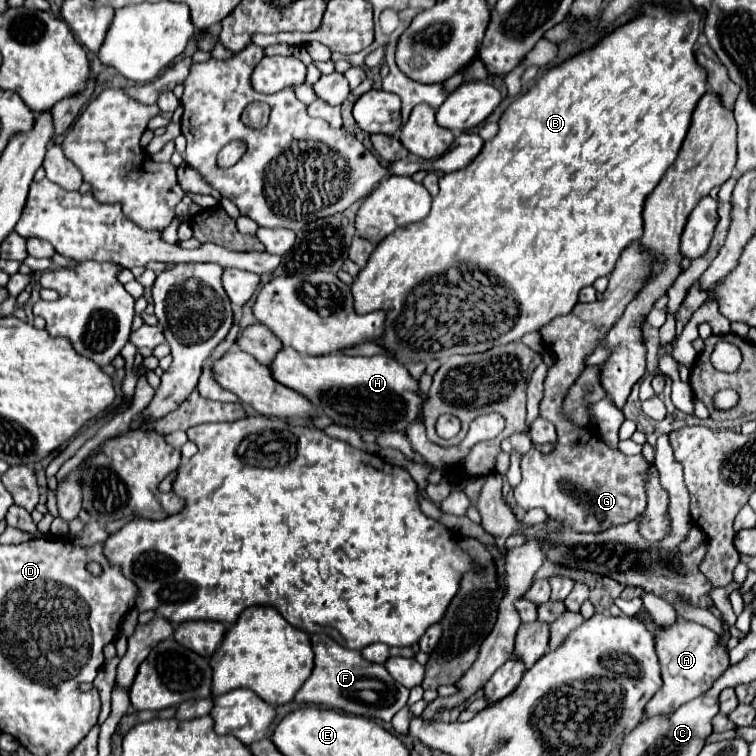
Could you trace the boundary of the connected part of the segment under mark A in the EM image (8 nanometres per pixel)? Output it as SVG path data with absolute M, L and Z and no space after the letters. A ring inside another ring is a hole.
M652 617L652 627L654 627L654 641L656 641L656 655L658 663L662 667L662 687L654 693L654 697L646 705L646 717L652 715L668 715L672 713L678 705L706 693L712 683L728 669L730 659L728 659L728 649L724 643L720 643L720 635L716 635L712 629L686 621L686 619L676 619L672 625L658 625Z

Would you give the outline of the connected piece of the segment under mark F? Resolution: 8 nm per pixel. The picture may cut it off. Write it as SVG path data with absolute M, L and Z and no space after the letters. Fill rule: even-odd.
M312 635L310 639L314 649L314 671L296 693L296 703L320 705L326 709L336 709L380 721L390 721L406 705L410 691L402 689L402 685L398 685L390 677L384 665L368 665L360 651L346 649L328 635Z

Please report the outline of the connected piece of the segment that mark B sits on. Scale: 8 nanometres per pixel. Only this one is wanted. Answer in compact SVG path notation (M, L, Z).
M652 1L642 3L640 13L638 13L634 19L630 19L630 21L624 23L622 27L614 29L612 33L608 33L608 35L606 35L602 41L598 41L594 47L590 47L590 49L586 49L586 51L582 51L582 53L570 57L568 61L564 61L564 63L560 63L560 65L556 65L556 67L552 67L552 69L548 69L548 73L544 73L544 75L536 81L534 87L530 87L524 95L520 95L516 101L512 101L512 103L508 105L508 109L502 113L500 121L498 121L498 127L500 127L500 129L498 129L496 137L490 139L490 141L486 141L486 145L482 147L482 151L478 153L478 157L476 157L468 167L458 169L458 171L454 171L454 173L446 173L446 175L440 177L440 193L438 193L438 195L434 197L434 201L432 201L432 211L430 211L430 215L428 215L426 219L422 219L422 221L416 221L414 225L406 225L406 227L402 227L402 229L396 229L390 237L386 237L382 243L378 243L378 247L374 249L374 253L372 253L370 259L368 259L368 265L358 273L358 277L356 277L354 283L352 283L354 307L358 309L358 313L370 313L370 311L378 311L378 309L384 309L384 311L386 311L386 337L382 337L380 343L382 343L388 351L392 351L400 363L404 363L404 365L408 365L408 363L418 363L418 361L428 363L428 361L432 361L432 359L446 359L446 357L450 357L450 355L482 353L482 351L492 349L492 347L496 347L496 345L506 345L506 343L510 343L510 341L516 341L516 339L520 339L522 335L526 335L526 333L530 333L530 331L538 331L542 325L550 323L554 317L558 317L558 315L568 315L568 313L572 311L572 307L576 305L578 293L580 293L582 287L588 287L588 285L592 285L598 277L610 275L610 273L612 273L612 269L614 269L614 265L616 265L620 253L622 253L630 243L634 243L634 241L638 241L638 239L642 237L642 209L644 209L644 201L646 201L646 197L654 191L654 187L658 185L658 181L662 179L662 175L666 173L666 169L676 161L678 151L680 151L680 147L682 147L682 141L684 141L684 137L686 137L686 133L688 133L692 113L694 113L694 109L696 109L696 105L698 105L702 93L706 93L706 69L696 61L696 47L694 47L696 41L698 41L698 37L700 37L700 33L702 33L702 27L704 27L704 9L694 9L694 7L690 7L690 9L672 9L672 7L666 7L666 5L656 5L656 3L652 3Z

